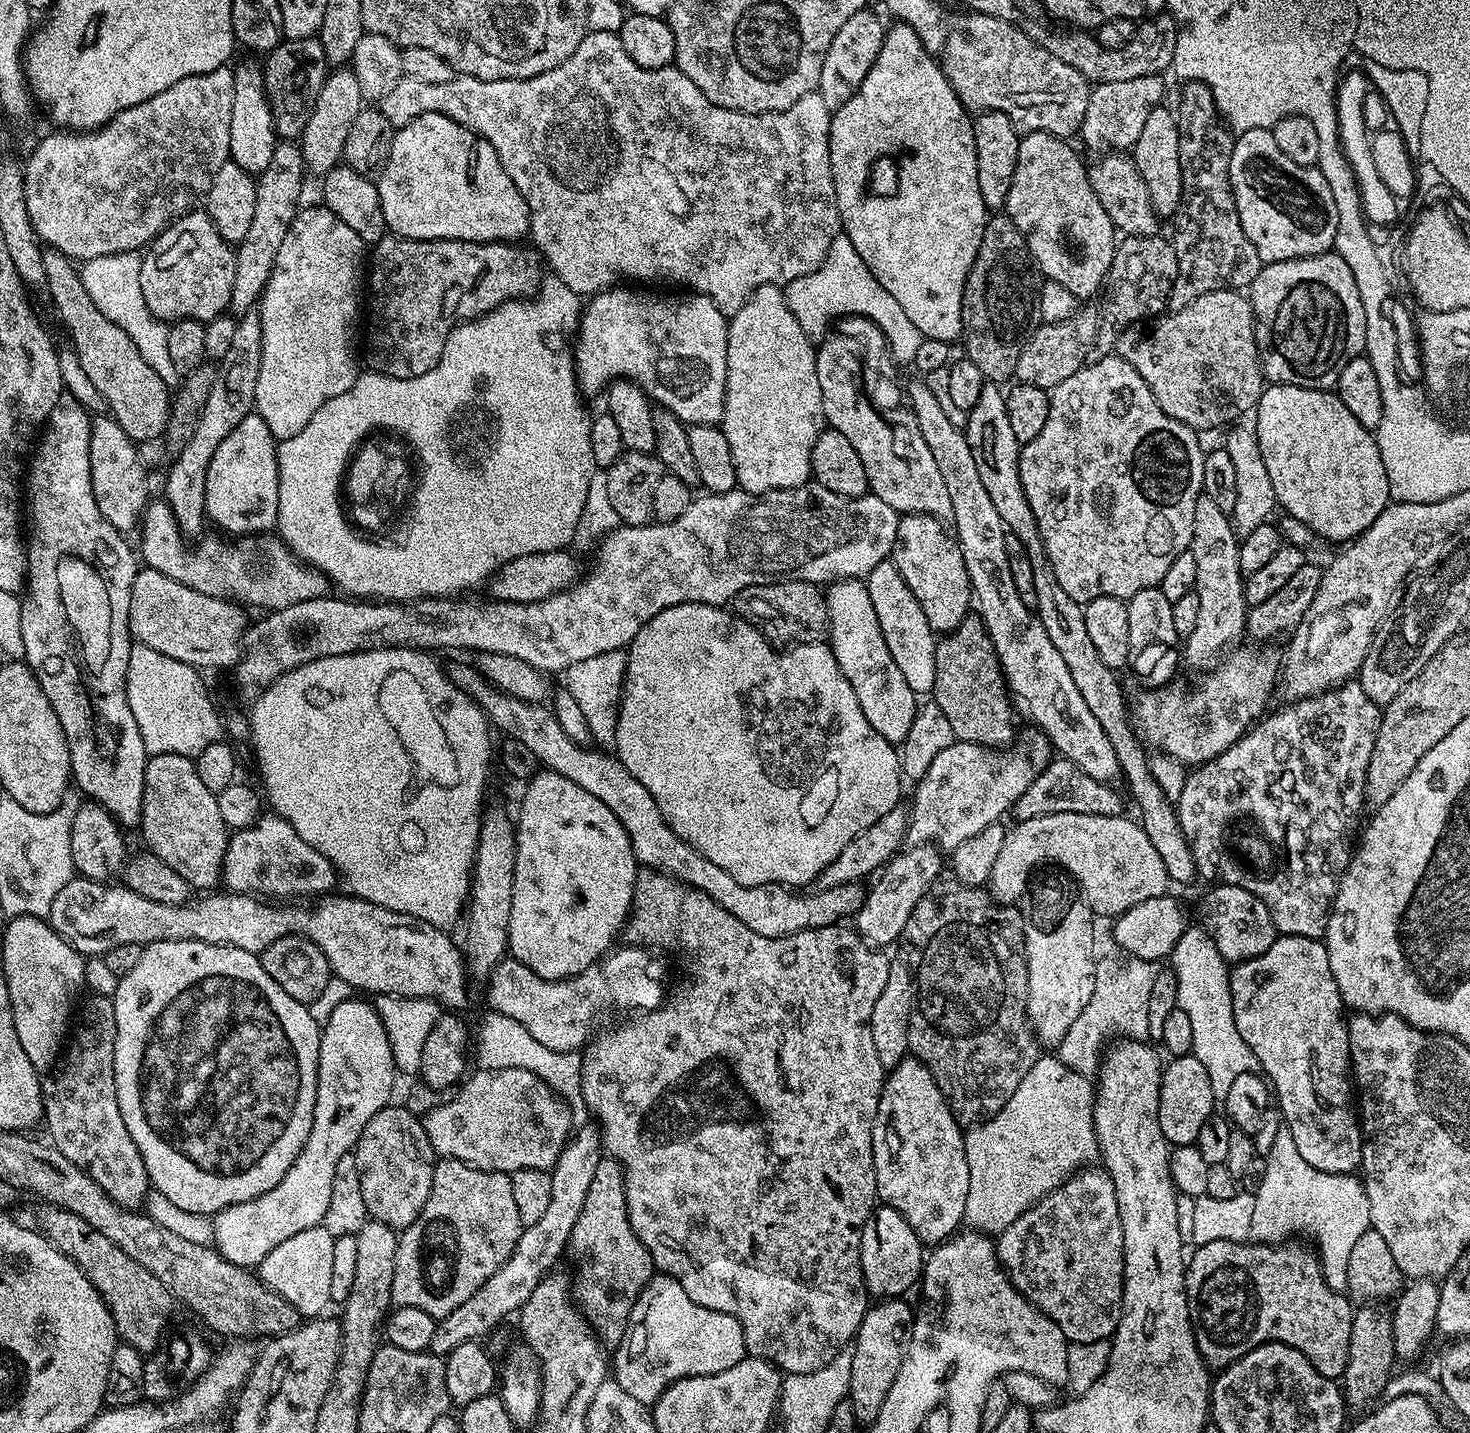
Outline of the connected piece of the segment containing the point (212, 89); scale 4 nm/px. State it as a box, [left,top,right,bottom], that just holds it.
[24,66,234,262]

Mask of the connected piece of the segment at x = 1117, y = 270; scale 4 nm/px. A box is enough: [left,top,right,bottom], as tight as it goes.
[1090,235,1178,360]

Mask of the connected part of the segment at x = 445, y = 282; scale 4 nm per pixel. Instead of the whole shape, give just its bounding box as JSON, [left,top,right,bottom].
[364,234,542,378]

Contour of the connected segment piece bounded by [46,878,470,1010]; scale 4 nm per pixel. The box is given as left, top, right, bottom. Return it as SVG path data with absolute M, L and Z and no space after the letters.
M73 878L62 886L62 890L58 890L50 906L46 917L48 923L85 958L103 957L104 953L118 945L147 946L163 940L197 940L200 944L224 944L228 948L259 954L270 946L270 942L278 942L278 938L304 936L314 942L322 954L326 954L326 962L332 968L335 979L346 981L353 990L360 991L361 988L364 992L382 996L435 1000L448 1010L460 1010L456 1008L462 1007L468 1000L470 976L466 971L466 956L461 945L457 941L455 944L445 929L436 928L410 914L398 914L398 910L386 910L369 900L361 900L355 894L328 894L317 899L313 908L295 908L292 902L269 902L255 894L220 890L215 894L201 895L204 896L201 900L193 898L186 904L172 906L166 902L150 902L150 898L117 884Z

